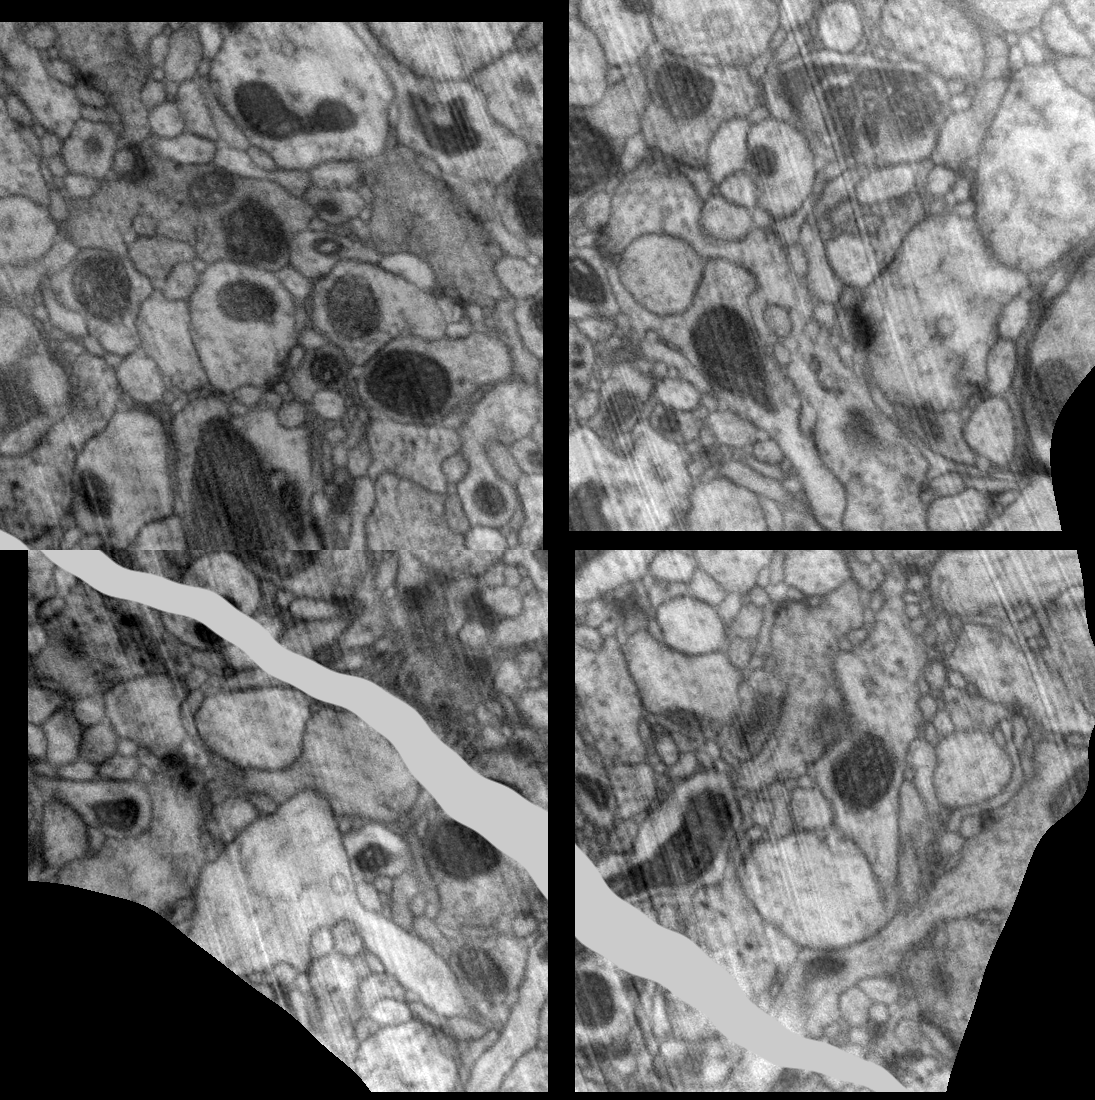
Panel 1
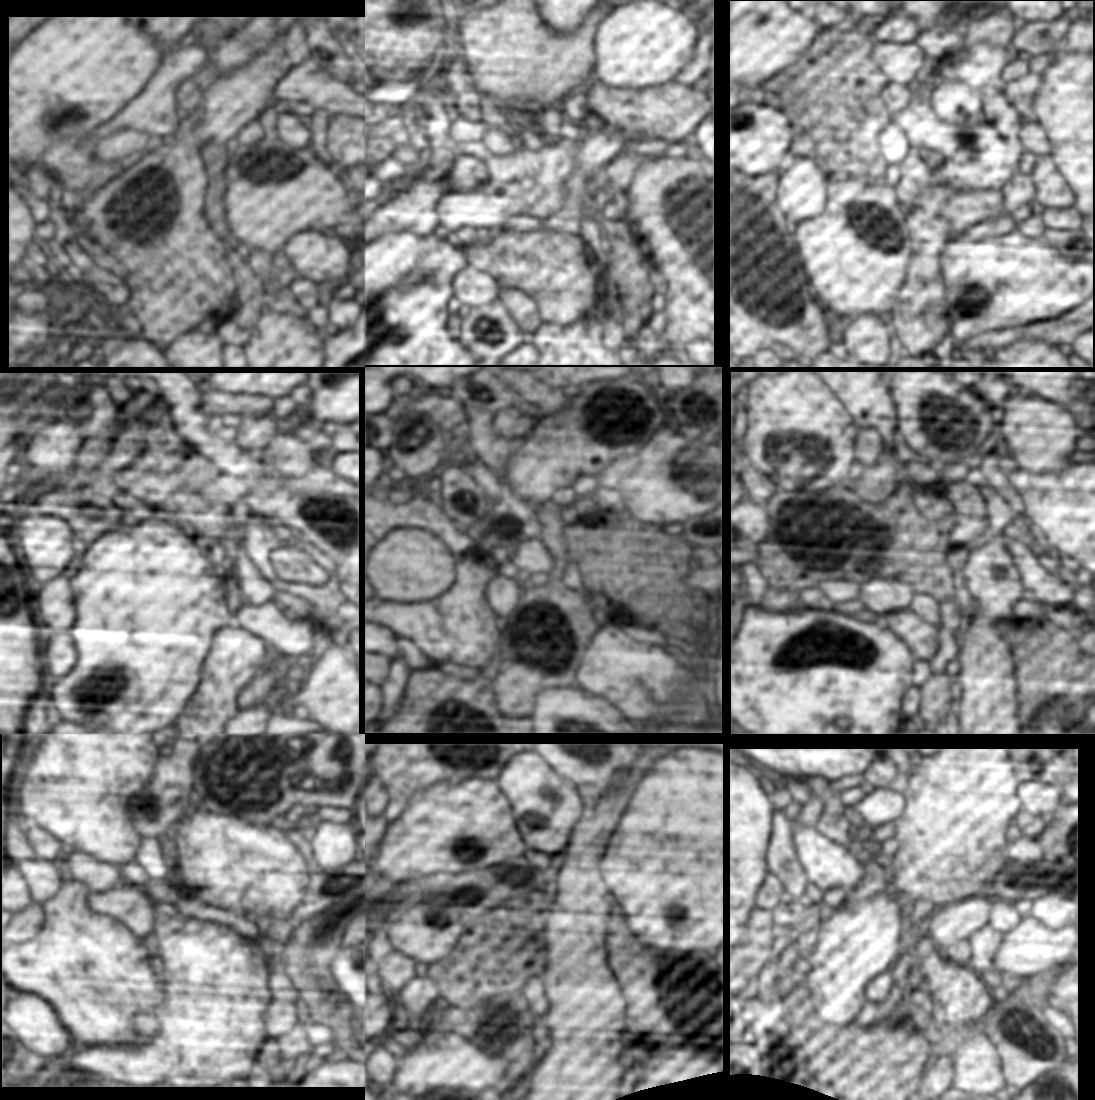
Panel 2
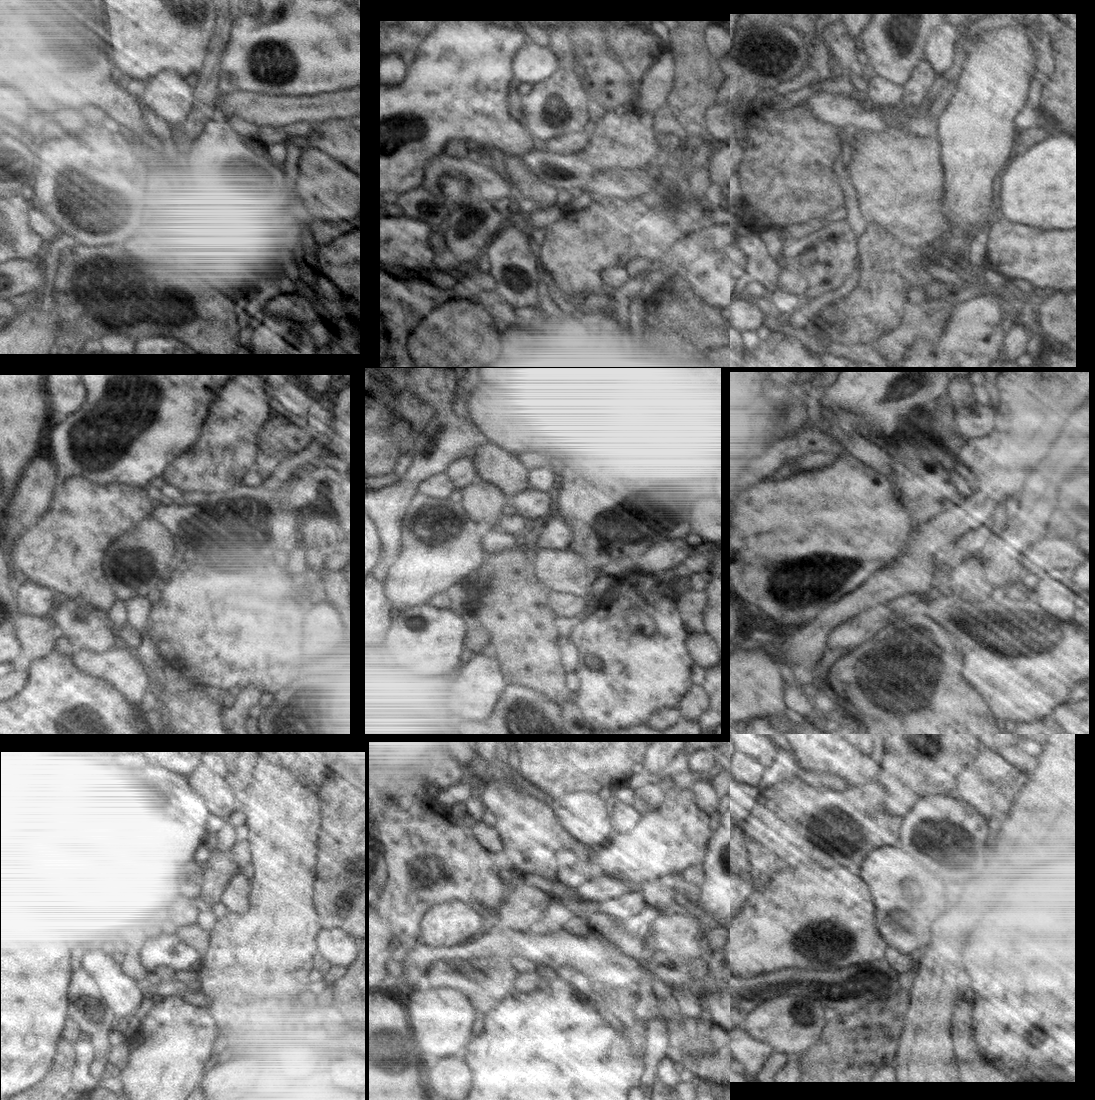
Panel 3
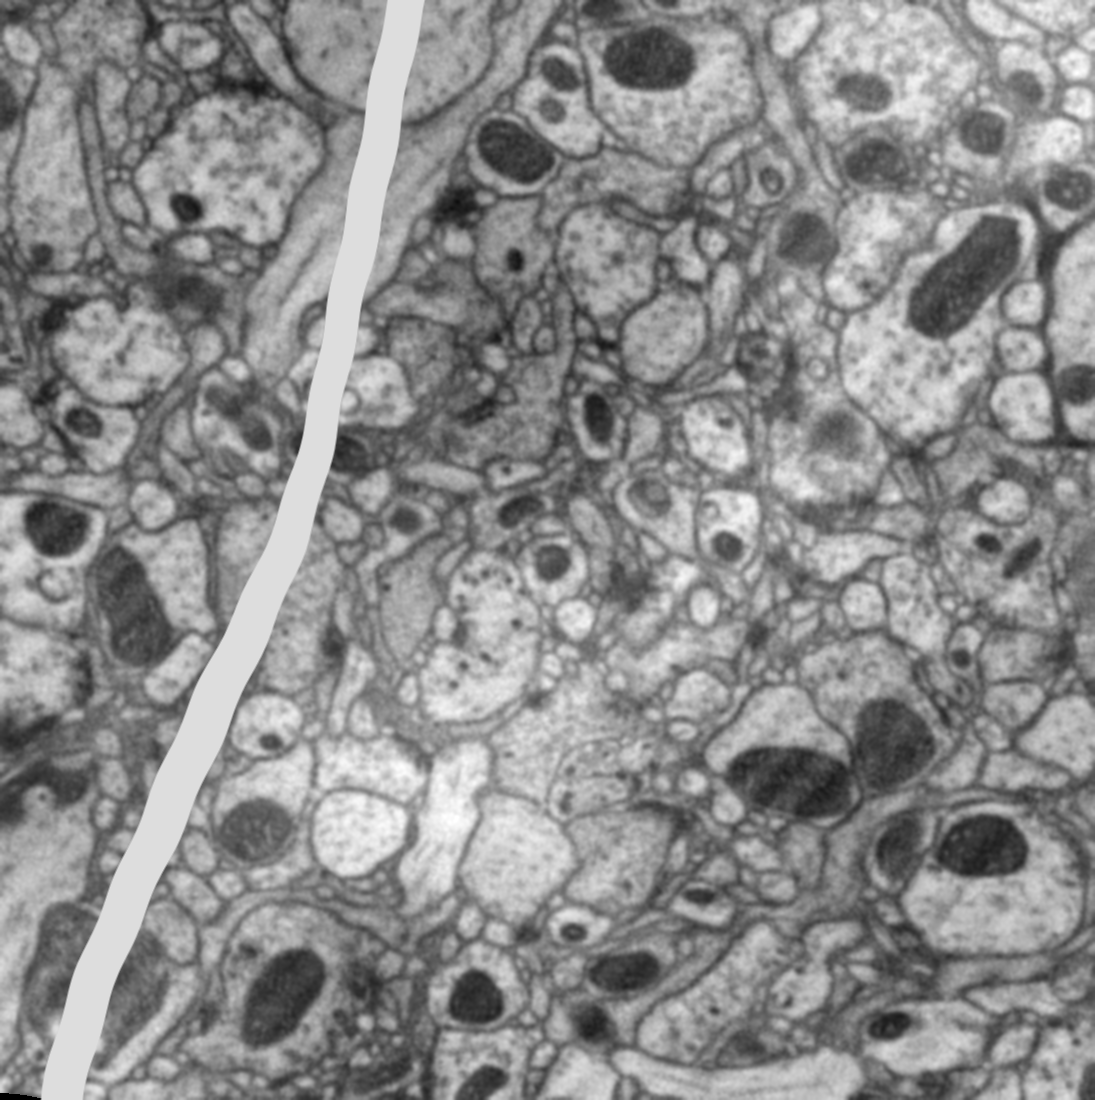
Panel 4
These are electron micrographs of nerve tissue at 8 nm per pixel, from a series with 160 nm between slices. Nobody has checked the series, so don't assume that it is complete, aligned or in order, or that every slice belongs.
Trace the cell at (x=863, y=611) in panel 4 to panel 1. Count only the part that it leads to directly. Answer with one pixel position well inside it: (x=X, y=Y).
(x=813, y=563)

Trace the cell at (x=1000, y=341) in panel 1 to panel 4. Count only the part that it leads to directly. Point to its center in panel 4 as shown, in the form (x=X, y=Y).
(x=1021, y=348)

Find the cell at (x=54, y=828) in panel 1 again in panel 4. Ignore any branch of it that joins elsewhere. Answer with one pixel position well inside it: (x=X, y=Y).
(x=168, y=922)

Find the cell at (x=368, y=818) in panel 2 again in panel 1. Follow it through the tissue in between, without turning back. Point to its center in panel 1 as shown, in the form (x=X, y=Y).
(x=796, y=8)

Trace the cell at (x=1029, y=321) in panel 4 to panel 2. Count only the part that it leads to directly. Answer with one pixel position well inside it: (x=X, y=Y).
(x=64, y=653)

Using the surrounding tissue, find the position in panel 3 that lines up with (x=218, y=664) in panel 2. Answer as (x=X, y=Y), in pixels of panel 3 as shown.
(x=231, y=409)

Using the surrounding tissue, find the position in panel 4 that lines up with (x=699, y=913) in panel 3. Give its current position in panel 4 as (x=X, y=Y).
(x=755, y=498)

